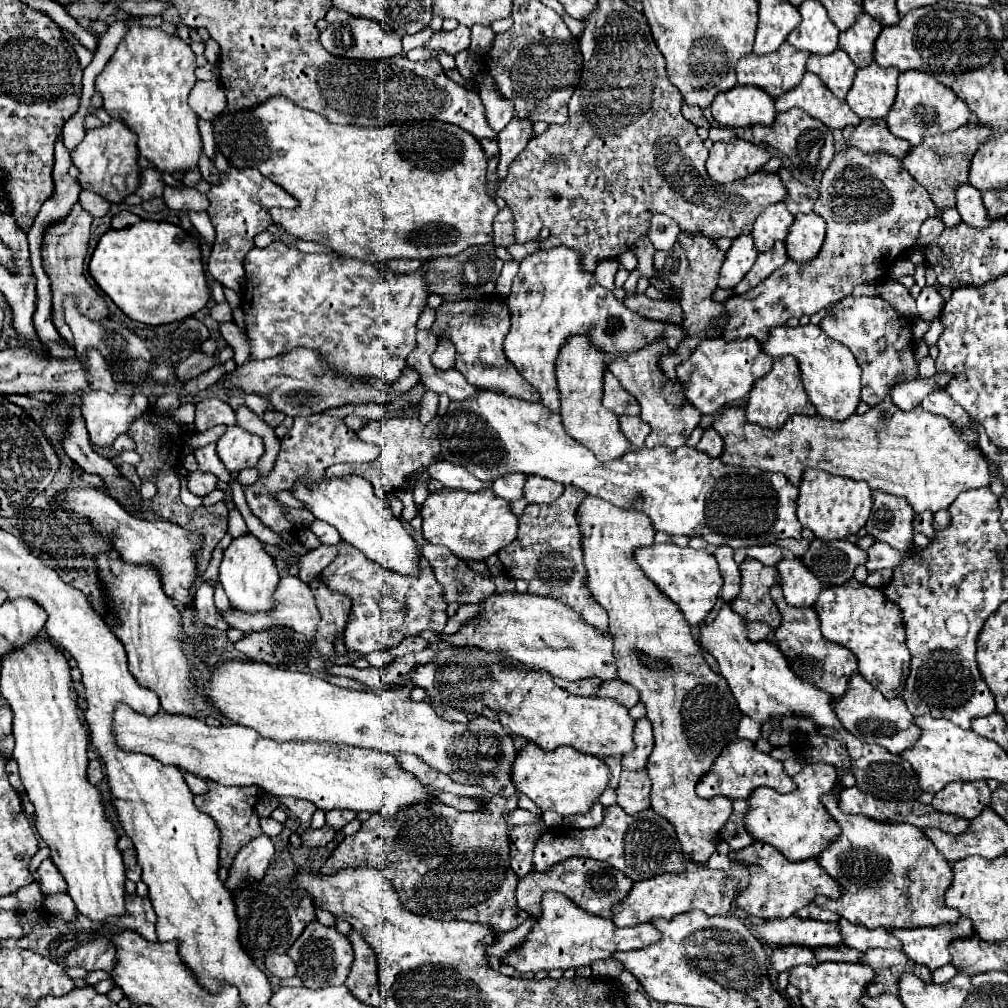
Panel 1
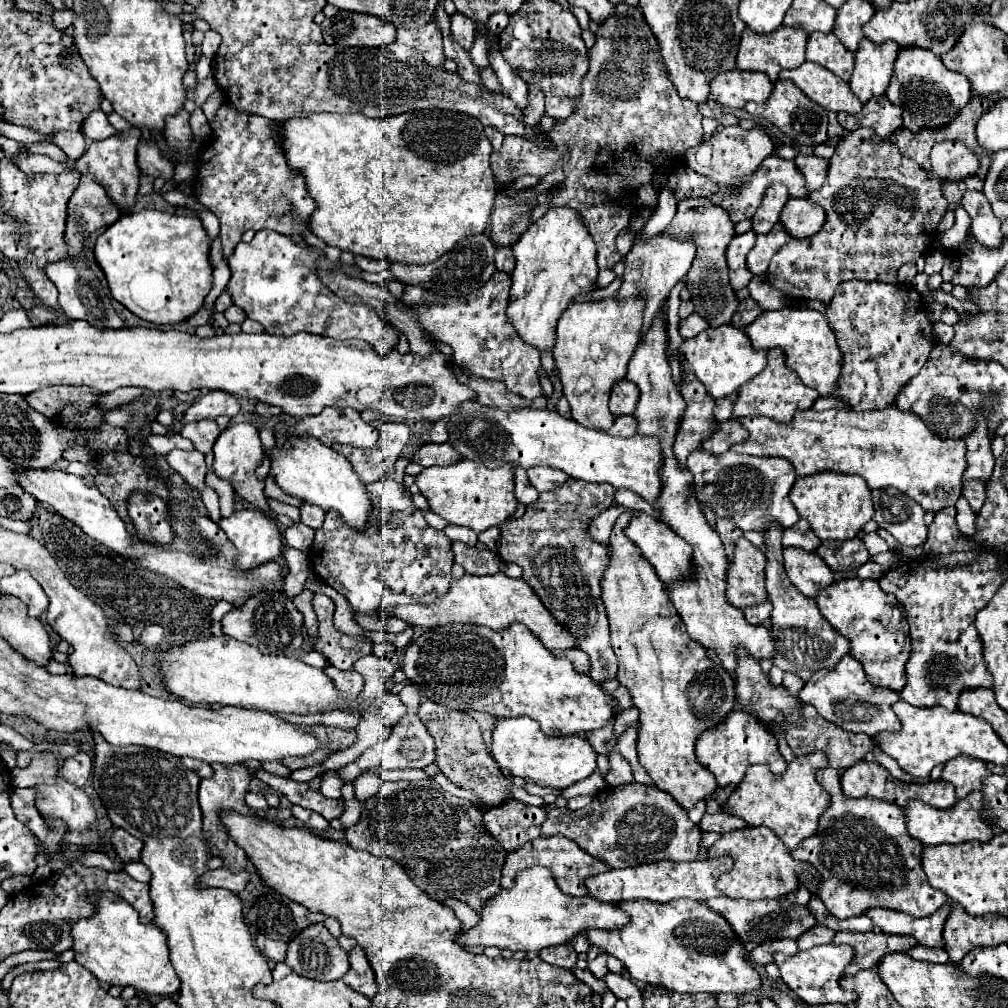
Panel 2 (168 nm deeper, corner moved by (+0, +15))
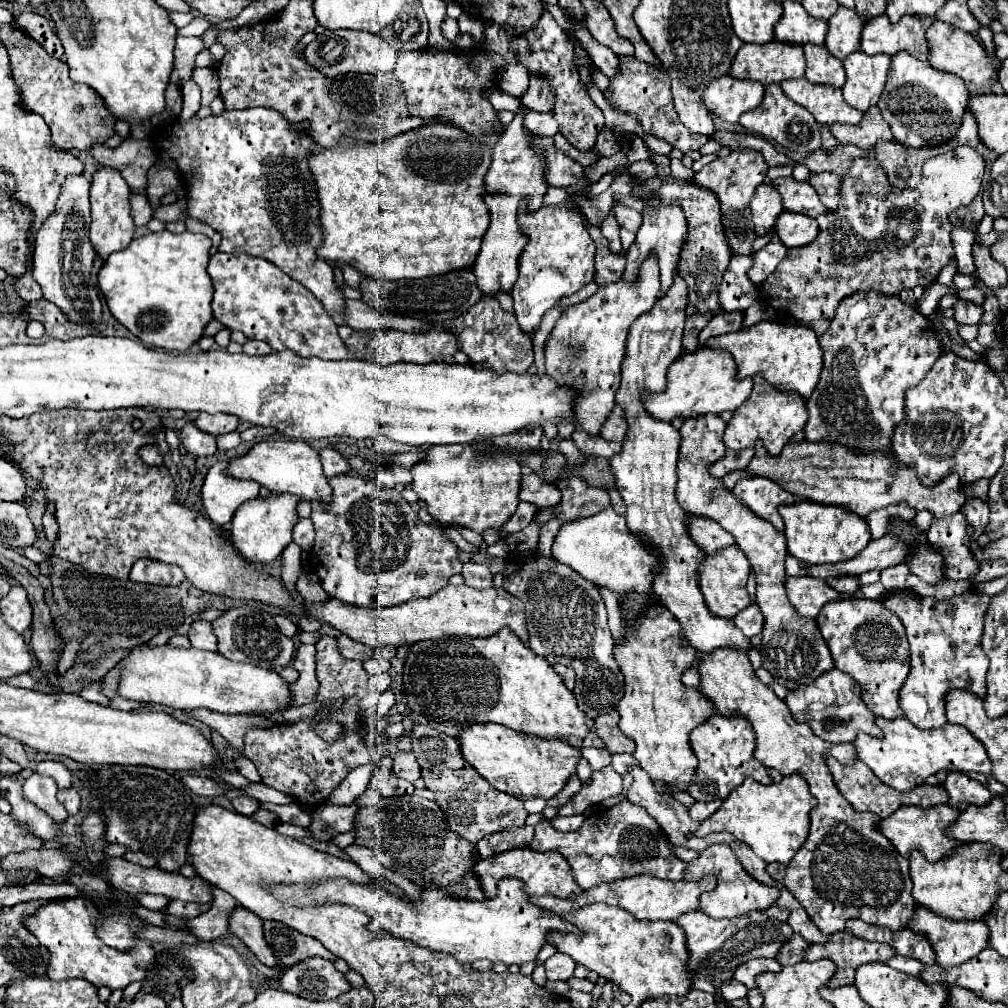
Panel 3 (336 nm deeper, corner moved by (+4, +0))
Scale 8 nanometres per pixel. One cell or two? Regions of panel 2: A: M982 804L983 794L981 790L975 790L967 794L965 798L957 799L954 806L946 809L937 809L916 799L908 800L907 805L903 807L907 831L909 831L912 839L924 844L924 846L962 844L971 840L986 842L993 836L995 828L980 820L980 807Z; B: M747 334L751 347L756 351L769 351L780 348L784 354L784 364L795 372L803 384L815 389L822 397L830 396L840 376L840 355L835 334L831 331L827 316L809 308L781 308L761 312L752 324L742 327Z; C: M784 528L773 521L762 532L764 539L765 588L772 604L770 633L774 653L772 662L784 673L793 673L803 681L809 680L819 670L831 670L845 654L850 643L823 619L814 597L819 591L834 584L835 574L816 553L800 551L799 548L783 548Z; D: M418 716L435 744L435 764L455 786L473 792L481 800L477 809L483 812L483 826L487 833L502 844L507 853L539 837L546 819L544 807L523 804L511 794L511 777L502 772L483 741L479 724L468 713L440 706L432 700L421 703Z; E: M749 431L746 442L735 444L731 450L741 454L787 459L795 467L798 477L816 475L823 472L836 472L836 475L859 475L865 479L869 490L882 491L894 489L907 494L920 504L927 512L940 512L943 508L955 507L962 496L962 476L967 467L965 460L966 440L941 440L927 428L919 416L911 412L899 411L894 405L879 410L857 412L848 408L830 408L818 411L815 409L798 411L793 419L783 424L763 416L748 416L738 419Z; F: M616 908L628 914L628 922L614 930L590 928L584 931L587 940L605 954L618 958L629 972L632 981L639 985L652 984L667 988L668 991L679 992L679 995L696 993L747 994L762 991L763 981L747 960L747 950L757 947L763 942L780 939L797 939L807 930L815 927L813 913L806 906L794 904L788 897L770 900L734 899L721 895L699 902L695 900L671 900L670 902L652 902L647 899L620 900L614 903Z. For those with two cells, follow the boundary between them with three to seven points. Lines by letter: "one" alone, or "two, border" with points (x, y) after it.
A: one
B: one
C: two, border (784, 549), (782, 551), (782, 560), (786, 576), (804, 595), (813, 598)
D: two, border (513, 799), (509, 799), (500, 806), (492, 807), (484, 813)
E: one
F: two, border (706, 902), (712, 910), (721, 916), (731, 928), (735, 938), (747, 949)

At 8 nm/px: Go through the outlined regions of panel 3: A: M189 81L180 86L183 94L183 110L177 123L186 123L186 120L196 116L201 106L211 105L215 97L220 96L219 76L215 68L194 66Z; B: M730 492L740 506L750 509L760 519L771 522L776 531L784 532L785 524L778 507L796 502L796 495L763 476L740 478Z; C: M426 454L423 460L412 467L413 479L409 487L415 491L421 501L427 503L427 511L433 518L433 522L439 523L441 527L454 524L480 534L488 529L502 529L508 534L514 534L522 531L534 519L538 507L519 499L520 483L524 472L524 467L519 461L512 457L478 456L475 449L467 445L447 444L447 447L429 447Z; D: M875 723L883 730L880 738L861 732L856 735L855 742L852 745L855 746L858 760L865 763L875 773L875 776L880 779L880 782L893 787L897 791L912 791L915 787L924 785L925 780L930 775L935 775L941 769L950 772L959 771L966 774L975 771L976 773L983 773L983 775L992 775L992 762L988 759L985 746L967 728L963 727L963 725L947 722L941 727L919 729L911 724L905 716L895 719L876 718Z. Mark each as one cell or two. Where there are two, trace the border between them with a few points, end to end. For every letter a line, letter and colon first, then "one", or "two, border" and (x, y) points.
A: two, border (191, 79), (200, 89), (201, 105)
B: one
C: two, border (520, 502), (516, 505), (512, 515), (502, 525), (502, 528)
D: one

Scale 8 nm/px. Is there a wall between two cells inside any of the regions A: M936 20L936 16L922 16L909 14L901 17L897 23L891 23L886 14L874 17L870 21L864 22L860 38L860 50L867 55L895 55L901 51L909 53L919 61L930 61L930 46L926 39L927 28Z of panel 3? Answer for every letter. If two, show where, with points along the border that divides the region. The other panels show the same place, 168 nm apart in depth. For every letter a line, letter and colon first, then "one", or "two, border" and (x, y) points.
A: one

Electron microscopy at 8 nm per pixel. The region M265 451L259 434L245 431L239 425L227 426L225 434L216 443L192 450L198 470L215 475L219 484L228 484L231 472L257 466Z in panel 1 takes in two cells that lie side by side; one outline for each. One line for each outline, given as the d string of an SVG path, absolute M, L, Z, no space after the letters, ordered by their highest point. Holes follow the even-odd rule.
M239 425L227 426L225 434L216 441L217 456L229 472L257 466L265 447L259 434L245 431Z
M209 443L191 452L195 455L199 471L215 475L219 484L228 484L232 478L231 472L225 468L221 459L217 456L216 443Z

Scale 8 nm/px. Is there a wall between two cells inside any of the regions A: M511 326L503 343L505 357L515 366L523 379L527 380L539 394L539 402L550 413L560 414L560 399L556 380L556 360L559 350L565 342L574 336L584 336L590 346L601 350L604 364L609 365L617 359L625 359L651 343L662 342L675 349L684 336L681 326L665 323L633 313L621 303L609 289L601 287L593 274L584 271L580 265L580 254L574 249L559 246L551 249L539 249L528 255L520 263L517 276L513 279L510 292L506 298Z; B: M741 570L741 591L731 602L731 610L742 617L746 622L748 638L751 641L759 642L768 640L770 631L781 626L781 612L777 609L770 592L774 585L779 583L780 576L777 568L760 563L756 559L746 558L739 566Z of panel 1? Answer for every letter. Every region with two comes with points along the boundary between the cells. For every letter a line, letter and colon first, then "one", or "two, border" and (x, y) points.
A: one
B: two, border (746, 622), (759, 620), (771, 630)

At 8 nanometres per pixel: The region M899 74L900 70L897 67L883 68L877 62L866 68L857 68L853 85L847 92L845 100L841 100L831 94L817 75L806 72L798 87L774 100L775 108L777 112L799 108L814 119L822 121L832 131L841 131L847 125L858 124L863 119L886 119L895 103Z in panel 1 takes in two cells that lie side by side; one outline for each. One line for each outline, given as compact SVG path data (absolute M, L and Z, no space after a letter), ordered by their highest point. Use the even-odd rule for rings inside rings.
M877 62L871 63L866 68L857 68L853 85L847 92L845 102L855 114L863 119L886 119L891 107L895 103L898 91L898 75L900 70L897 67L883 68Z
M810 72L805 73L798 87L781 95L774 102L777 112L799 108L814 119L822 121L832 131L841 131L847 125L862 121L847 102L832 95L819 77Z

